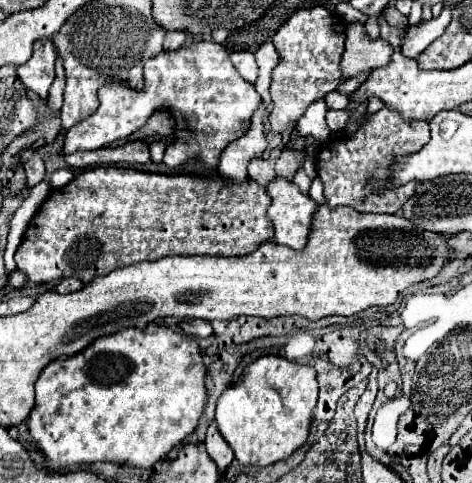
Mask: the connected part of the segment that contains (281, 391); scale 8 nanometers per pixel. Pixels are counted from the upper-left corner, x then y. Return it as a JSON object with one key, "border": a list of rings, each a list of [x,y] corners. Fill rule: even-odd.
{"border":[[[260,356],[244,370],[242,382],[238,380],[218,398],[216,424],[242,466],[270,466],[286,460],[308,440],[316,402],[318,380],[312,366]]]}

